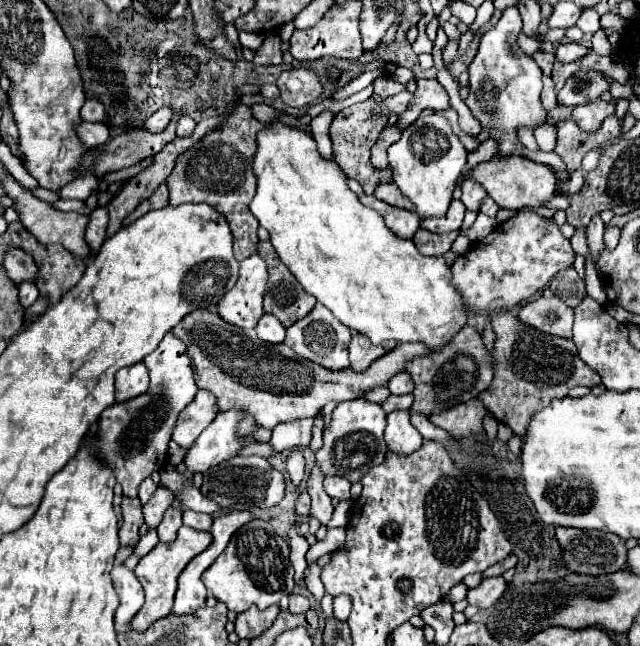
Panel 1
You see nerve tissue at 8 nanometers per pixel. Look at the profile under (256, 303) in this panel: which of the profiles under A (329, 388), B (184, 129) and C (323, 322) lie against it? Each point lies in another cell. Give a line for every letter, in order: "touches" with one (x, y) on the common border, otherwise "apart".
A: touches (231, 323)
B: apart
C: apart

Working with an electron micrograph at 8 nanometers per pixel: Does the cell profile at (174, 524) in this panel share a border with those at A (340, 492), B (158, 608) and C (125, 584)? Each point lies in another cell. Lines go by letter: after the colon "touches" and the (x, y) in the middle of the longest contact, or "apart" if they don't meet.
A: apart
B: touches (174, 538)
C: apart

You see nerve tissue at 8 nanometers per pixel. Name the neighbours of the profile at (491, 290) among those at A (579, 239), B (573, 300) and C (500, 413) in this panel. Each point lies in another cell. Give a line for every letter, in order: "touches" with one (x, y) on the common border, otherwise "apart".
A: touches (572, 246)
B: touches (558, 272)
C: touches (499, 311)

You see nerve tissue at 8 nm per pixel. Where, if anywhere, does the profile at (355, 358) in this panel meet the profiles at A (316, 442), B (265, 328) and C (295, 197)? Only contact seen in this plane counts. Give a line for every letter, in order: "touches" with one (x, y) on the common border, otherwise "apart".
A: apart
B: apart
C: touches (368, 338)

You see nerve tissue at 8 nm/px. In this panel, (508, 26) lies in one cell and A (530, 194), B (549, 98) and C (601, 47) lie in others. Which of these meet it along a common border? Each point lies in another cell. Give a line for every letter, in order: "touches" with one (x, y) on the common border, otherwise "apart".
A: touches (507, 158)
B: touches (540, 94)
C: apart

